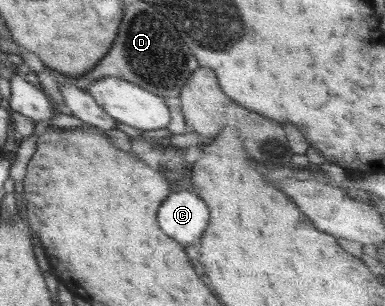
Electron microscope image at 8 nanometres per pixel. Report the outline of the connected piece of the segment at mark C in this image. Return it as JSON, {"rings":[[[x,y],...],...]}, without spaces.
{"rings":[[[174,189],[174,194],[169,194],[168,198],[164,199],[164,204],[160,205],[160,210],[158,210],[158,224],[160,228],[170,236],[174,238],[176,242],[180,244],[190,244],[198,242],[198,238],[202,236],[206,224],[208,224],[208,214],[209,210],[204,200],[200,200],[198,196],[186,192],[186,190]]]}

